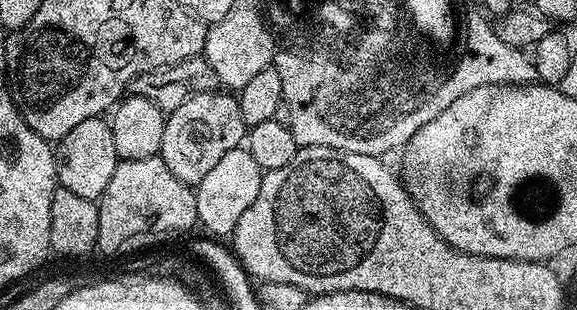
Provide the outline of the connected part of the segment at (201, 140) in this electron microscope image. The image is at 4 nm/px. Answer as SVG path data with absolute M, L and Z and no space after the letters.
M223 90L202 92L190 96L177 110L164 119L165 134L161 138L161 150L165 166L182 184L199 184L217 161L229 150L240 147L247 134L247 123L241 118L241 106L234 95Z

